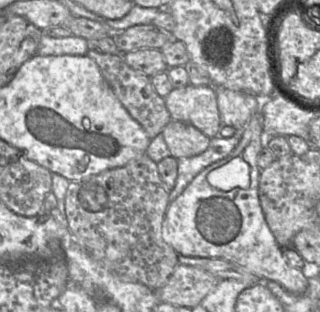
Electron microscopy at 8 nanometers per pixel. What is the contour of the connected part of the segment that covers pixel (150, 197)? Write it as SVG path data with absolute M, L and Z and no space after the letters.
M144 154L125 166L103 171L81 181L71 181L65 196L68 229L93 260L101 263L120 279L141 283L153 290L160 289L179 264L179 255L164 241L162 235L170 192L160 178L157 163Z

